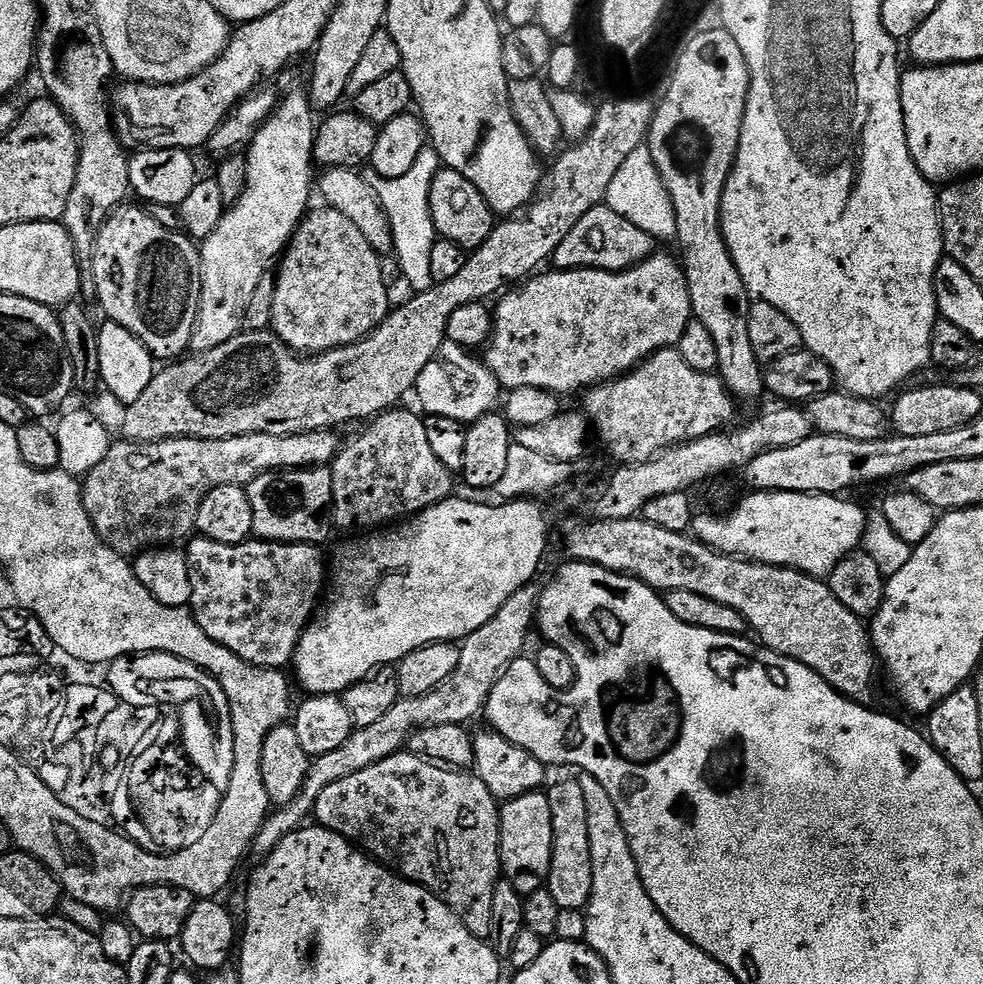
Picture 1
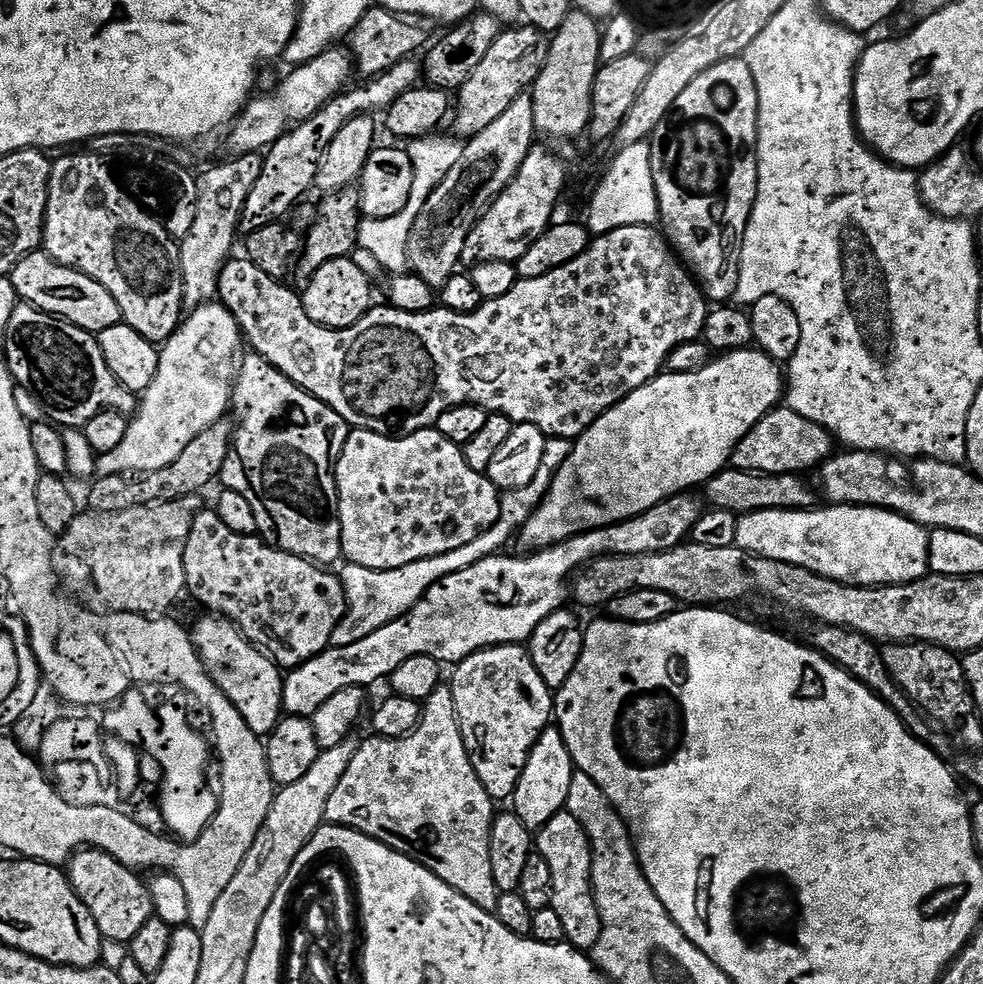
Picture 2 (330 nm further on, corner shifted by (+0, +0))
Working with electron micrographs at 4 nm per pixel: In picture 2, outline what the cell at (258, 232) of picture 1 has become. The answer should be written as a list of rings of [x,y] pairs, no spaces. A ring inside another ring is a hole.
[[[209,302],[191,309],[175,334],[159,349],[158,374],[154,374],[154,382],[139,397],[138,411],[128,420],[122,442],[116,449],[95,457],[95,475],[123,476],[162,470],[198,434],[221,423],[225,419],[224,411],[227,413],[232,403],[240,344],[240,327],[224,304]]]

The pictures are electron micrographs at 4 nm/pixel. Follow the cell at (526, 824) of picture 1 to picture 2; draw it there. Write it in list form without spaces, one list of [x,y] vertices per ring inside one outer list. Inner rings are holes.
[[[559,727],[545,728],[538,742],[534,742],[534,746],[530,749],[530,758],[526,758],[526,766],[510,797],[510,804],[516,816],[522,818],[522,822],[528,828],[538,830],[546,826],[546,822],[550,822],[554,814],[565,811],[573,771],[572,755],[562,738]]]

